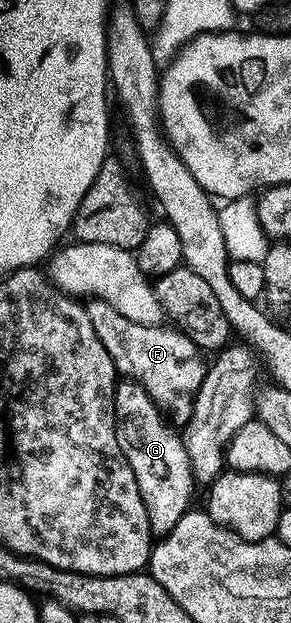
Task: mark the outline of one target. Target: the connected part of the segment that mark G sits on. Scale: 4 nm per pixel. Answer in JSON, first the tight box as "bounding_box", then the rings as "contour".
{"bounding_box":[114,380,196,536],"contour":[[[122,380],[114,387],[114,412],[120,423],[120,437],[126,459],[136,476],[144,508],[148,512],[151,535],[163,536],[172,532],[177,521],[191,509],[190,497],[196,491],[185,437],[160,407],[152,401],[150,393],[138,382]]]}

